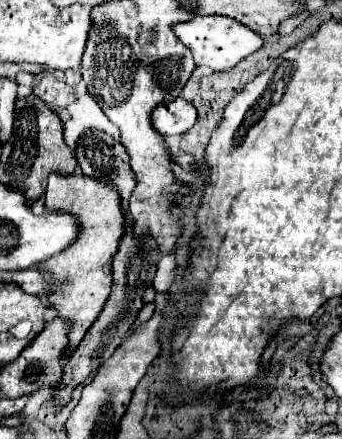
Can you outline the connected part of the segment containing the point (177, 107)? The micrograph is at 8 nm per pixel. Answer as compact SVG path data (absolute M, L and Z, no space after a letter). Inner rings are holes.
M175 98L173 102L159 104L151 114L151 124L163 136L185 134L187 130L193 128L195 120L197 120L195 106L183 98Z

